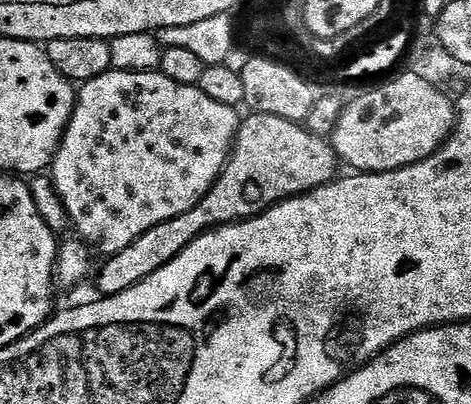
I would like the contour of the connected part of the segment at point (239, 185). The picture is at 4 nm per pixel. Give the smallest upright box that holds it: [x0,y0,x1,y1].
[96,114,338,297]

